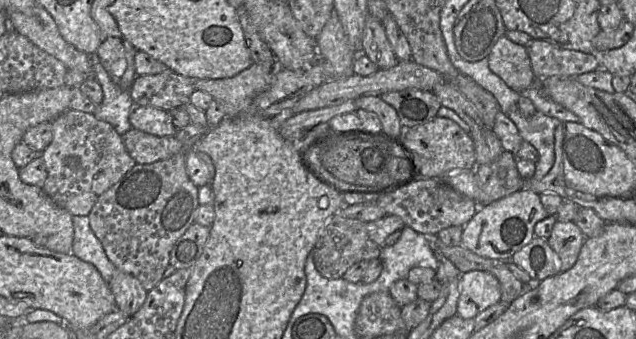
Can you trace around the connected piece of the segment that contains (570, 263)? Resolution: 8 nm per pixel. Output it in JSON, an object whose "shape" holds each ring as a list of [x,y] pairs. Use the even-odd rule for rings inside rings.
{"shape":[[[557,221],[547,239],[556,253],[560,272],[571,269],[576,263],[586,236],[574,221]]]}

